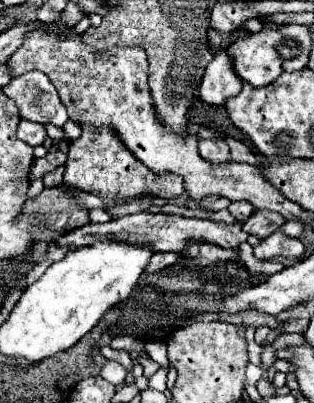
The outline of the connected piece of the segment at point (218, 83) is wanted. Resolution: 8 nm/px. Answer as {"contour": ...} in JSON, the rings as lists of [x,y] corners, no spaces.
{"contour":[[[217,50],[199,84],[201,100],[205,100],[207,104],[221,106],[225,104],[227,98],[239,94],[241,86],[243,86],[243,80],[235,72],[231,56],[227,54],[227,50]]]}

